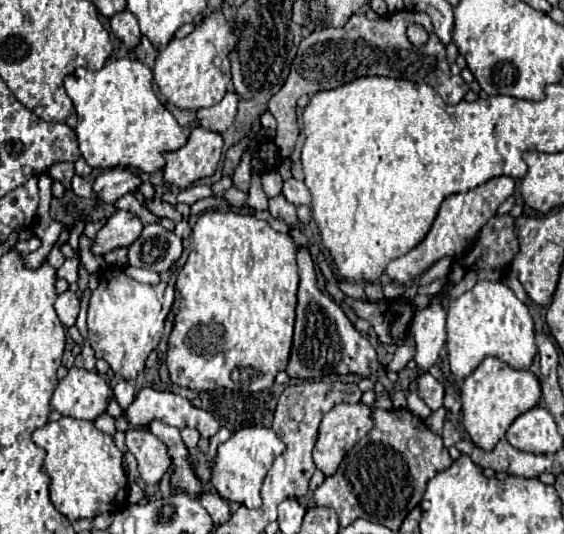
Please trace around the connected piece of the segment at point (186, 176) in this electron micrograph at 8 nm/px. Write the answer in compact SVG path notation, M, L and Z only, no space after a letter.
M197 126L191 130L189 140L183 148L163 154L163 158L167 162L165 170L163 170L163 178L167 184L175 184L177 188L183 190L189 184L193 184L195 180L201 180L205 176L213 176L213 172L217 170L217 164L221 160L221 152L223 152L223 138L217 132L211 132L211 130Z

